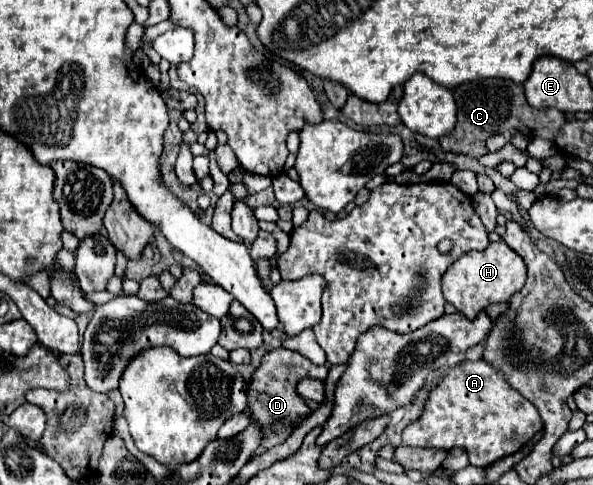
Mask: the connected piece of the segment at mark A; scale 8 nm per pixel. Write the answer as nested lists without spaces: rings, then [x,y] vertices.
[[[463,360],[429,392],[421,416],[405,426],[403,444],[445,450],[461,446],[469,454],[469,464],[485,468],[495,460],[521,450],[541,428],[543,420],[537,408],[511,388],[487,360]]]

